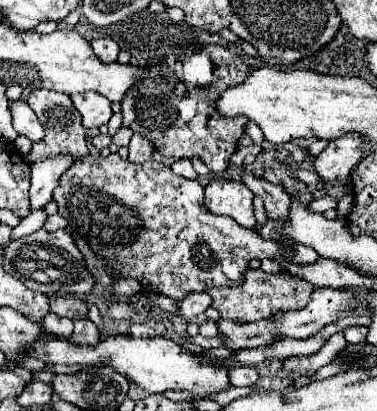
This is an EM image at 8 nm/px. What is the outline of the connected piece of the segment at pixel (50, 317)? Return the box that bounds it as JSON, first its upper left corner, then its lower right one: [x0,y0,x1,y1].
[40,312,74,338]

